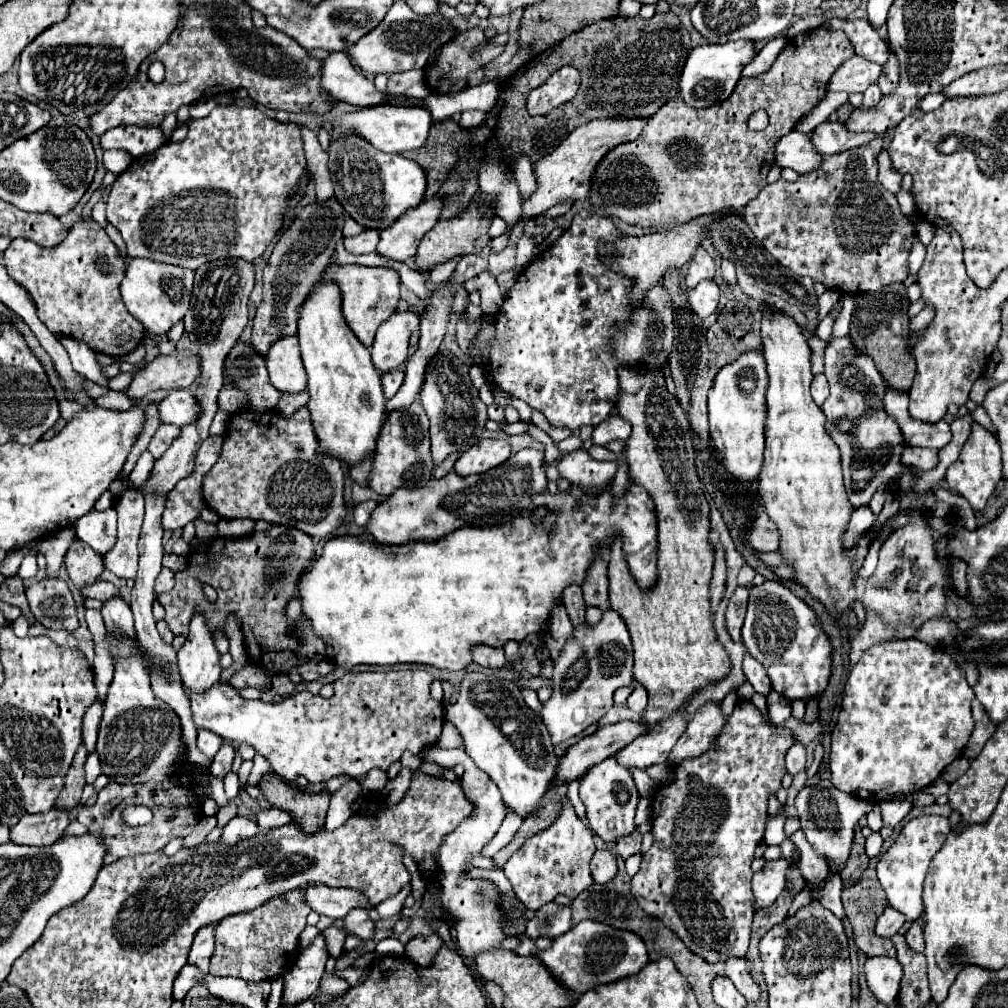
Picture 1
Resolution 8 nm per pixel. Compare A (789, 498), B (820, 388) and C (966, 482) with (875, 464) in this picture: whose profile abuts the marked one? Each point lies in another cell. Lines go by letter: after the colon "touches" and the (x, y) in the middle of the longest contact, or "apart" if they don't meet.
A: touches (839, 457)
B: touches (829, 388)
C: apart

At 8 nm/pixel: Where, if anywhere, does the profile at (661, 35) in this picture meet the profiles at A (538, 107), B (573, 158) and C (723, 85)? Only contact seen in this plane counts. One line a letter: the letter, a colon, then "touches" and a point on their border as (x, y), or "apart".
A: touches (544, 81)
B: touches (583, 124)
C: touches (682, 71)

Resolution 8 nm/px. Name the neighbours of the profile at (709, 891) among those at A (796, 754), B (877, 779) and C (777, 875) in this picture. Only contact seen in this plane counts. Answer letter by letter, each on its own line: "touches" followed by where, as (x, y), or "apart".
A: touches (785, 754)
B: apart
C: touches (752, 891)

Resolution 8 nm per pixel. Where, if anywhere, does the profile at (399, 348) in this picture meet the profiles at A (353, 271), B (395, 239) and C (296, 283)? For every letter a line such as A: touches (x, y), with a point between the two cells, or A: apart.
A: touches (380, 325)
B: apart
C: apart

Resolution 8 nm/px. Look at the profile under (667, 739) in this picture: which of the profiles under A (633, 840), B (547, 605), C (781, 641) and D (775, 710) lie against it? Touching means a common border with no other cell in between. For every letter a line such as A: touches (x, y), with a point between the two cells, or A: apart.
A: apart
B: apart
C: apart
D: apart

